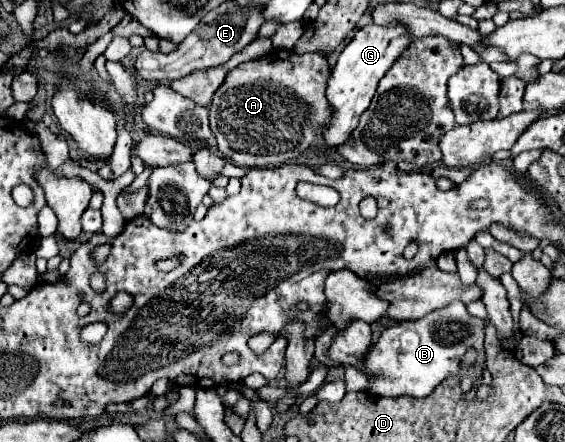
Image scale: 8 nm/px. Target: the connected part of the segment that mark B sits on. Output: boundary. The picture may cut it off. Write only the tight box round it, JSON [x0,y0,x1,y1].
[365,302,485,398]

